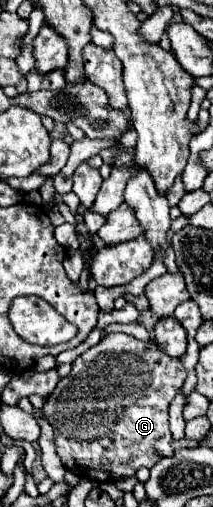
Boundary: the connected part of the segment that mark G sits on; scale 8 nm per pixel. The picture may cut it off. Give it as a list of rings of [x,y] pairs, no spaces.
[[[112,333],[90,347],[72,363],[72,373],[60,379],[54,393],[46,399],[44,413],[54,427],[56,451],[68,471],[90,481],[120,481],[134,477],[140,467],[152,469],[162,457],[172,457],[172,435],[168,429],[168,407],[186,381],[180,359],[170,357],[154,341],[138,341],[124,333]]]

